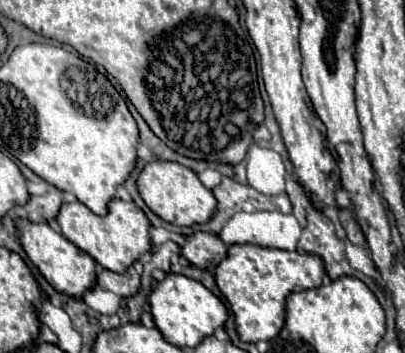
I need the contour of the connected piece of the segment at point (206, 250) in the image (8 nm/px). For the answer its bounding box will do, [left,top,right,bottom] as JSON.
[182,232,228,270]

